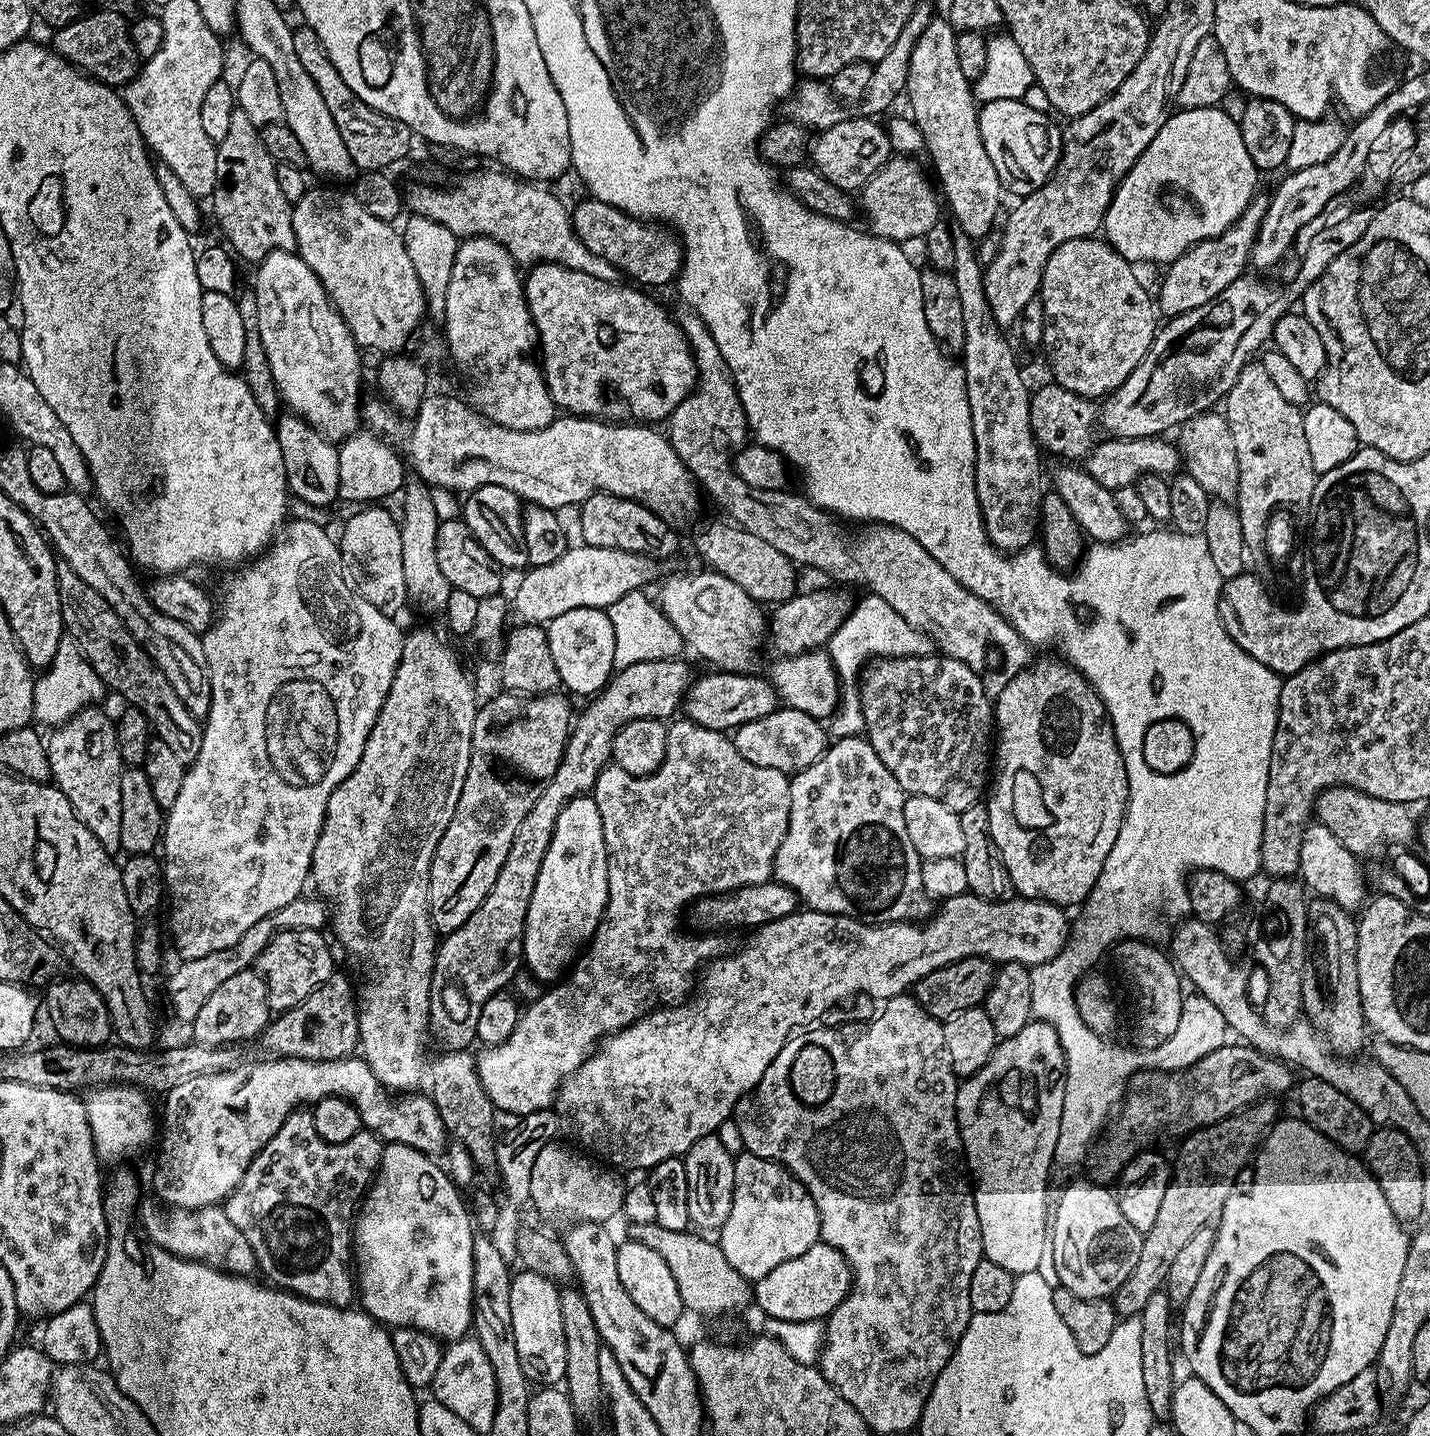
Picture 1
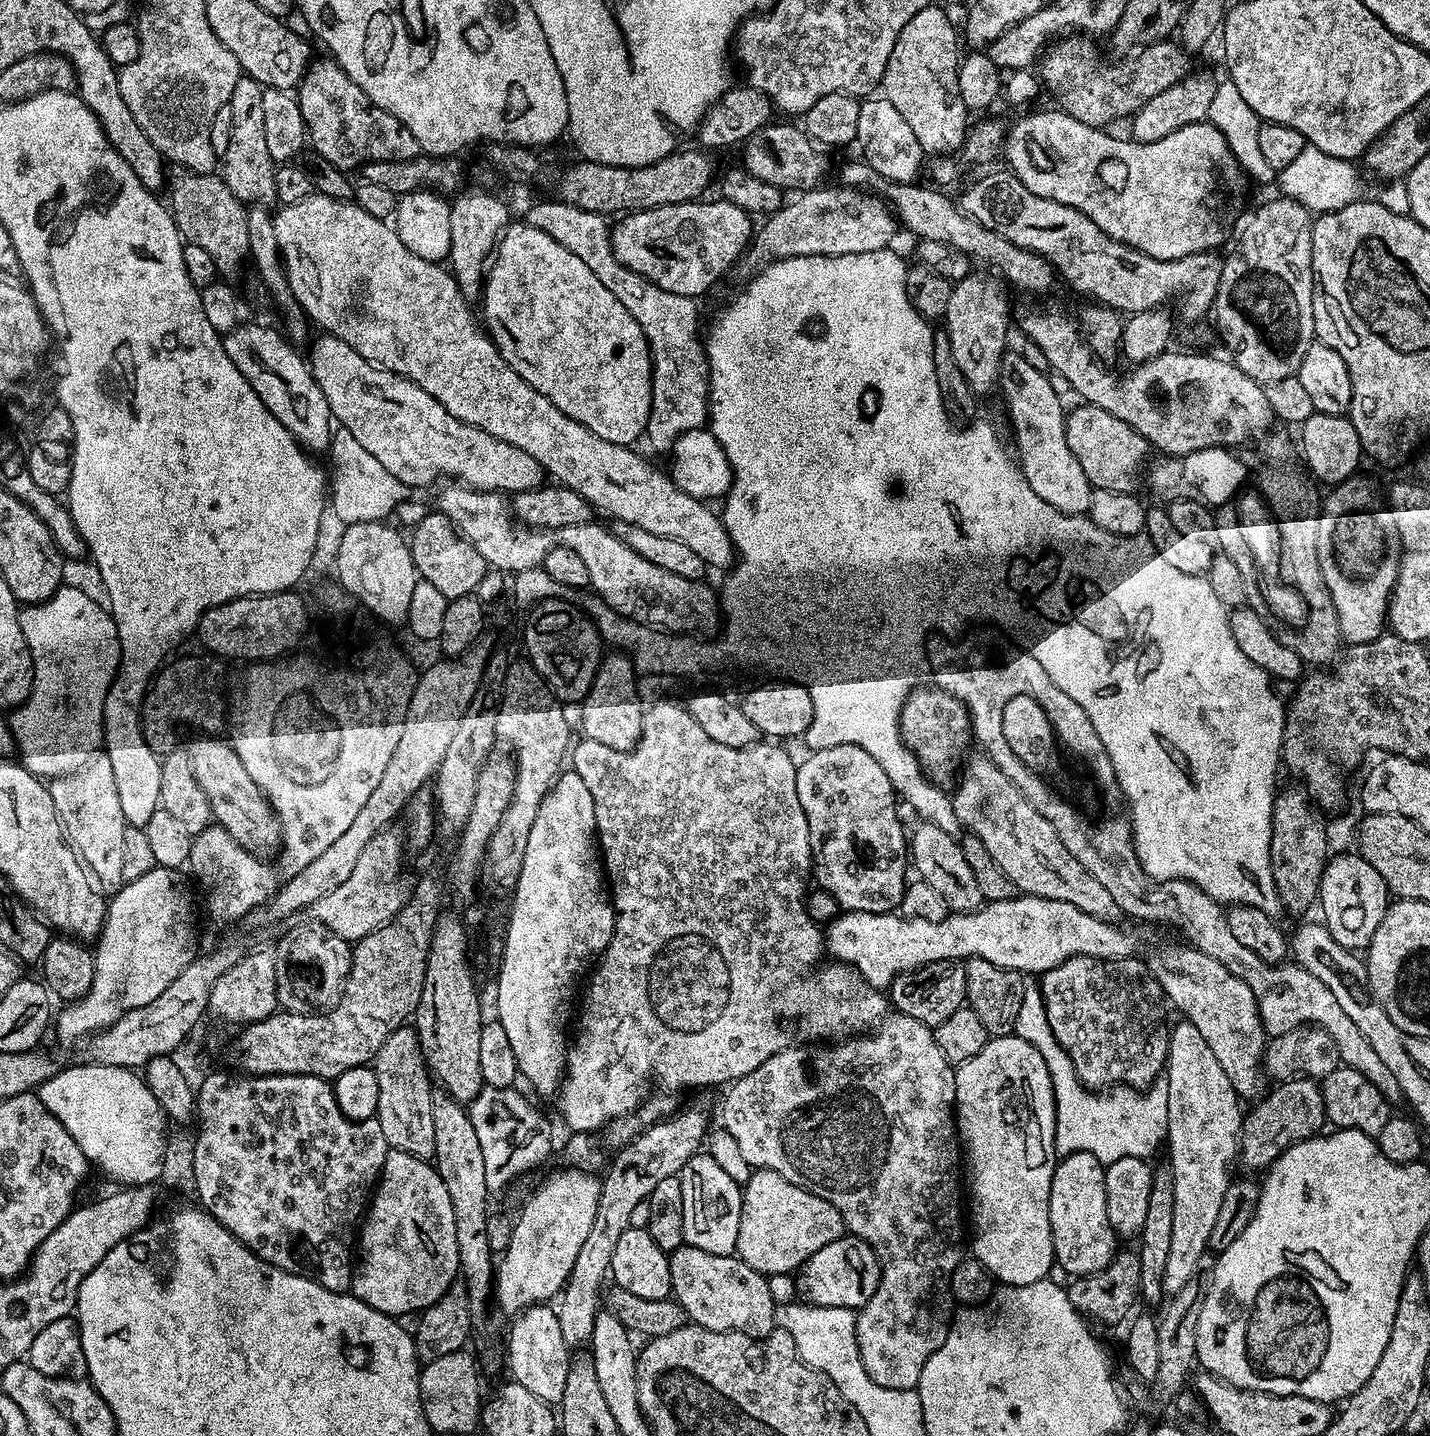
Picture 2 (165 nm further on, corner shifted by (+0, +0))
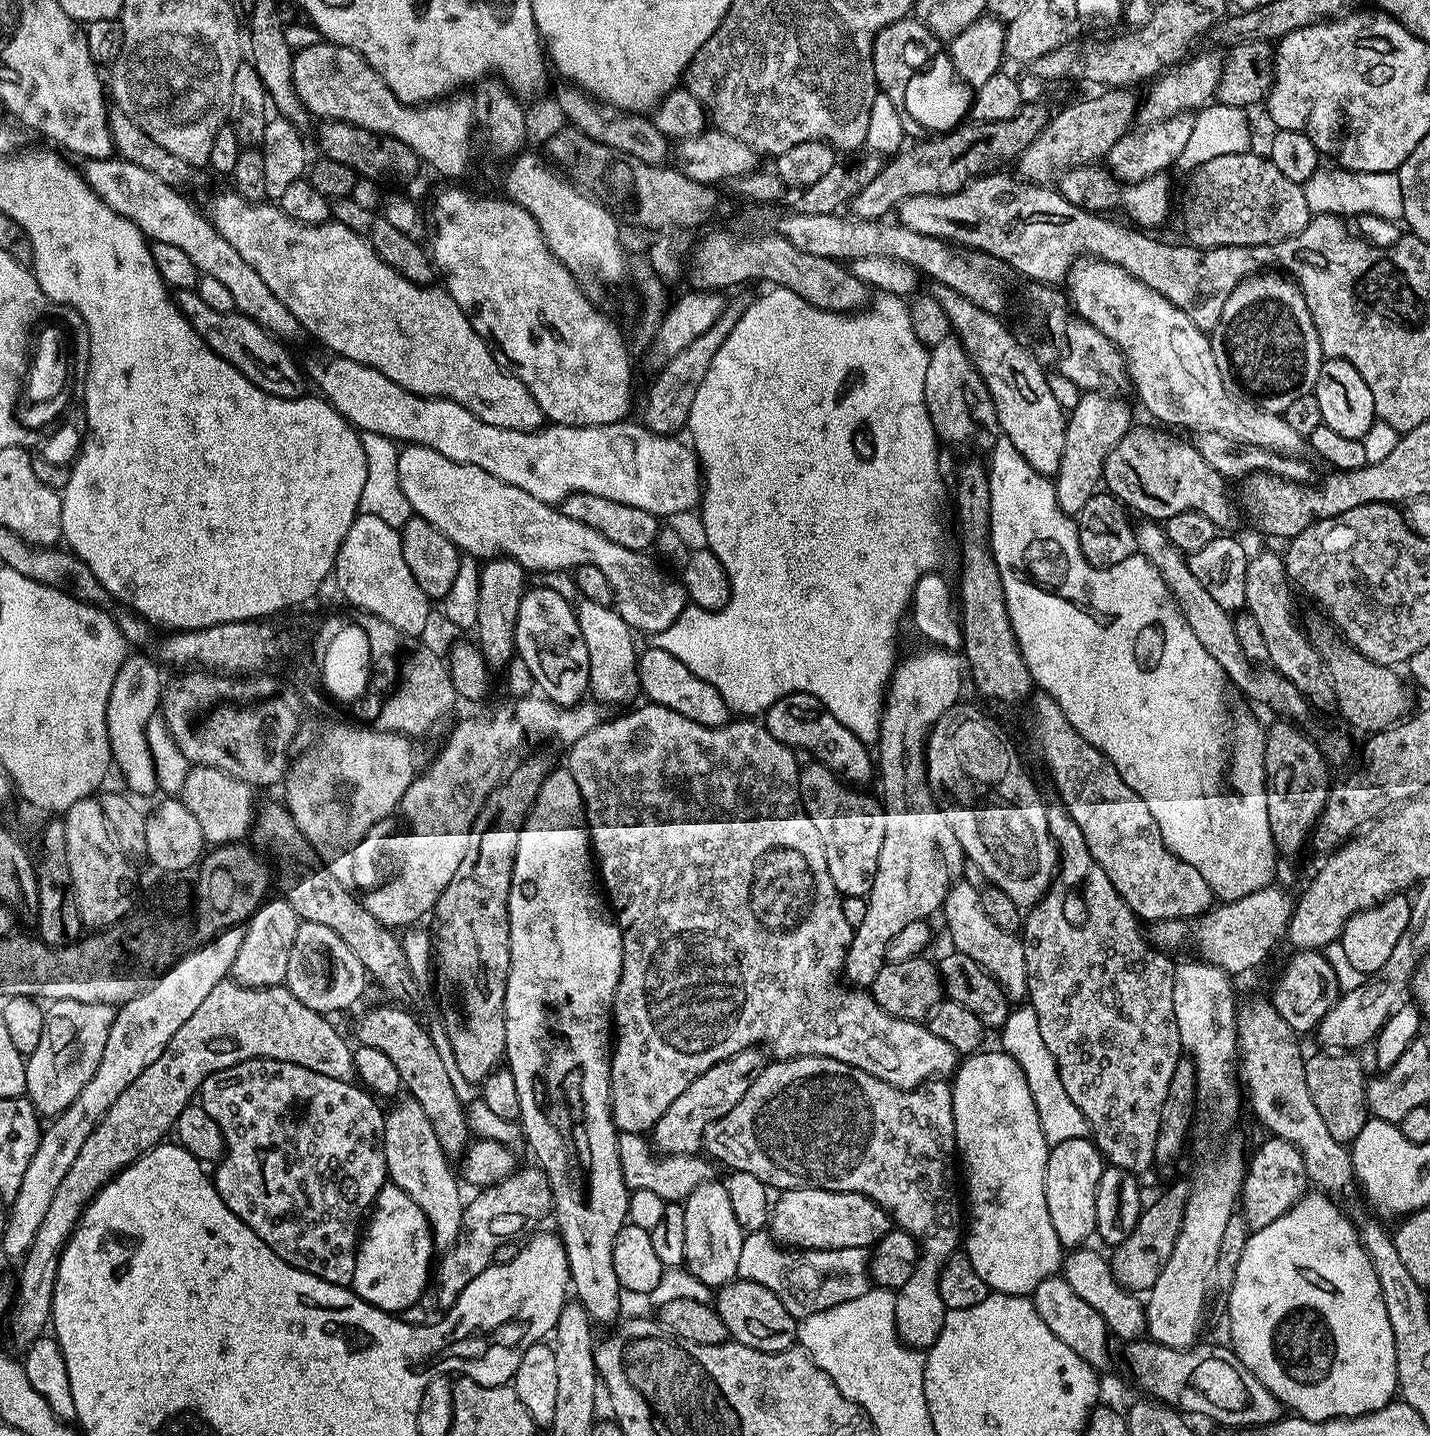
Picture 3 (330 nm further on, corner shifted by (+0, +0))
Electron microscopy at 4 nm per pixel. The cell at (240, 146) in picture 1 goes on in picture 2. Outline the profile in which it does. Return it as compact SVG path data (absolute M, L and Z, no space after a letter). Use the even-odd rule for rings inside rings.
M242 76L235 83L234 93L226 105L231 112L230 146L226 146L226 154L222 157L222 178L234 198L245 206L268 206L276 200L274 174L278 164L270 158L270 150L266 150L266 134L262 134L262 96L263 87L252 77Z

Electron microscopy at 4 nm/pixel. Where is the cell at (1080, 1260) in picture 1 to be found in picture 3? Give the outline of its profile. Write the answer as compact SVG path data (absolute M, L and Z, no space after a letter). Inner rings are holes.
M1070 1138L1070 1142L1058 1142L1051 1145L1048 1161L1046 1162L1046 1178L1044 1189L1046 1190L1046 1210L1050 1210L1050 1222L1054 1222L1054 1234L1058 1234L1061 1245L1071 1250L1081 1247L1084 1240L1096 1231L1096 1219L1094 1218L1094 1194L1098 1194L1098 1178L1102 1178L1106 1161L1100 1154L1099 1148L1088 1138Z

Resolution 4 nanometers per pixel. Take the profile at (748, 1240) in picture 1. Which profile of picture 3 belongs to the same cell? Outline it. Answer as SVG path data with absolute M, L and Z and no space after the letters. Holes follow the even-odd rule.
M790 1188L779 1193L770 1208L770 1228L781 1245L797 1248L863 1248L871 1249L894 1228L888 1211L878 1202L857 1192L831 1192L825 1188Z

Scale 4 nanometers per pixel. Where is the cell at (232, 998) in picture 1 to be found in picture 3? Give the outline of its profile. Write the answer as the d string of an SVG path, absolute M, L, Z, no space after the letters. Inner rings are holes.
M283 898L275 899L262 903L243 925L242 946L238 946L230 976L247 988L274 988L283 985L286 978L290 950L302 921L294 914L294 906L287 904Z

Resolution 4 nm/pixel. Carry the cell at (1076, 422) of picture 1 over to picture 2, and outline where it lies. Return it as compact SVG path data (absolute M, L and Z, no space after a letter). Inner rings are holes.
M1083 402L1077 405L1073 412L1071 409L1065 415L1064 426L1070 454L1078 458L1078 466L1082 466L1082 474L1086 474L1093 488L1135 493L1136 487L1142 484L1142 473L1150 460L1148 440L1142 438L1138 430L1122 422L1122 418L1114 418L1114 414L1098 406Z

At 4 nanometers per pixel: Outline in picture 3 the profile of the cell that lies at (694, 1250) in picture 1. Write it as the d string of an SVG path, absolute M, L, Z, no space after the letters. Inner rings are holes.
M737 1278L724 1285L715 1293L714 1307L735 1343L763 1352L781 1352L797 1343L797 1317L792 1316L790 1310L786 1310L786 1306L782 1306L782 1302L778 1302L770 1290L766 1290L766 1286L753 1280Z

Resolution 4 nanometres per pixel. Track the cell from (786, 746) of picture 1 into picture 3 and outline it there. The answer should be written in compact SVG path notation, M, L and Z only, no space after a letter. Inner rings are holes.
M649 646L648 649L641 651L638 656L639 661L639 691L647 697L651 703L661 704L674 714L682 714L682 718L690 718L690 722L698 722L707 728L723 728L730 720L730 709L708 682L702 682L700 676L691 672L674 654L666 650Z

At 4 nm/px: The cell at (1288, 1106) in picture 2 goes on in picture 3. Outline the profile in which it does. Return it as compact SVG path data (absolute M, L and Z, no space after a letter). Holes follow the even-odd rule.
M1332 1050L1328 1056L1309 1055L1304 1061L1306 1086L1310 1086L1310 1098L1318 1106L1318 1114L1329 1127L1330 1134L1339 1144L1349 1145L1358 1136L1369 1119L1370 1111L1366 1102L1367 1076L1360 1069L1358 1055L1348 1050Z

